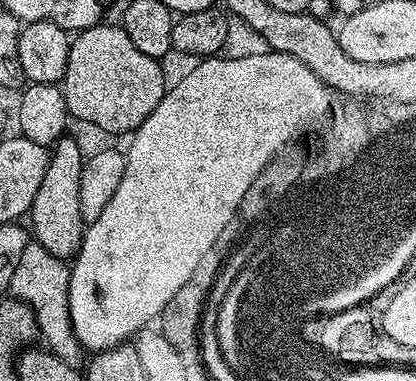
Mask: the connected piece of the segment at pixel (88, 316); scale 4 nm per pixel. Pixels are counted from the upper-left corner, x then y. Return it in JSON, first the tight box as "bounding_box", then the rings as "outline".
{"bounding_box":[69,52,363,352],"outline":[[[266,52],[267,54],[247,54],[244,58],[223,58],[224,56],[212,56],[204,58],[194,63],[195,67],[180,80],[172,85],[166,95],[149,112],[149,116],[130,135],[131,147],[125,150],[127,163],[125,164],[124,176],[121,177],[121,184],[117,187],[117,192],[109,204],[105,205],[104,212],[97,220],[86,227],[83,231],[81,248],[75,253],[73,261],[70,263],[71,279],[69,280],[69,316],[73,324],[73,332],[77,336],[79,345],[87,352],[98,352],[108,350],[114,346],[122,346],[135,333],[138,335],[146,322],[154,323],[158,319],[162,310],[166,308],[169,300],[180,291],[181,286],[193,275],[193,268],[200,263],[201,256],[213,247],[213,240],[217,239],[221,230],[231,220],[237,217],[239,205],[242,197],[249,189],[249,184],[261,176],[261,172],[271,162],[276,161],[278,150],[283,150],[298,134],[310,135],[312,131],[320,127],[320,122],[330,125],[330,118],[335,118],[335,125],[349,129],[358,129],[359,121],[363,114],[359,111],[360,103],[355,100],[348,100],[346,97],[337,96],[336,91],[326,86],[321,79],[316,76],[301,60],[293,60],[293,56]]]}

